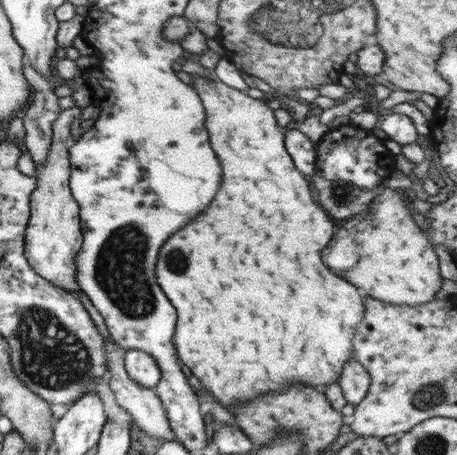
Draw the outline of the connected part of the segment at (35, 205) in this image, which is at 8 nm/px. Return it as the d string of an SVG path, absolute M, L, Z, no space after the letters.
M72 107L62 109L53 122L53 135L48 157L43 165L35 167L36 188L30 197L30 218L25 230L25 255L30 266L42 278L52 284L67 290L76 298L81 287L76 282L75 256L82 248L83 234L79 219L79 204L74 200L69 178L71 164L69 163L69 146L72 142L70 128L72 122L80 119L82 109Z

